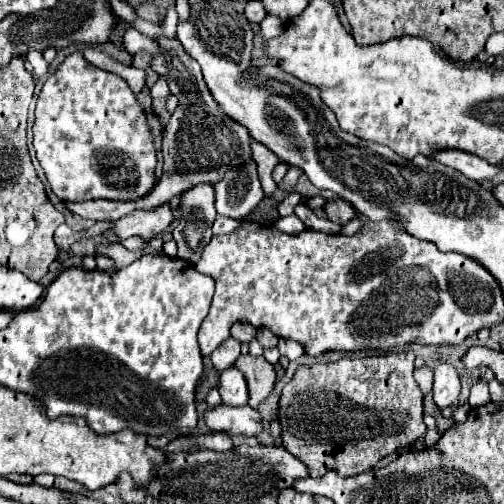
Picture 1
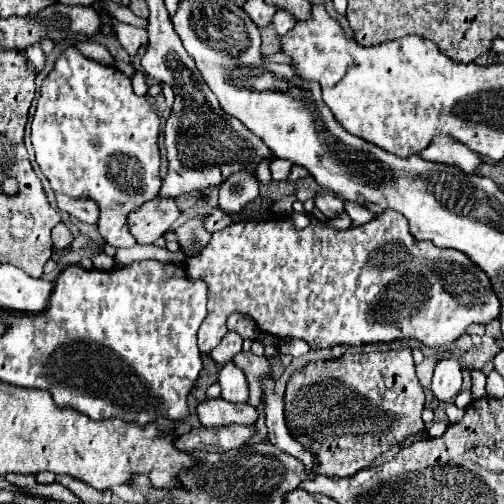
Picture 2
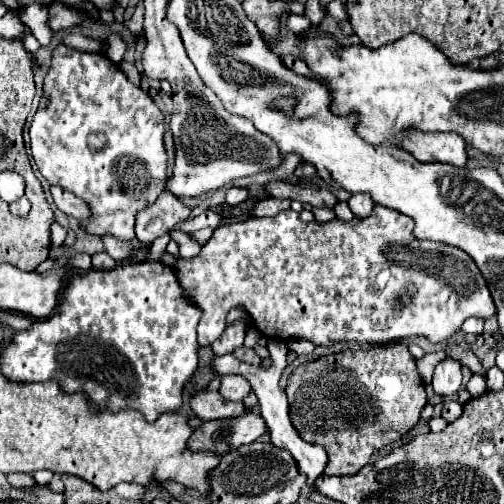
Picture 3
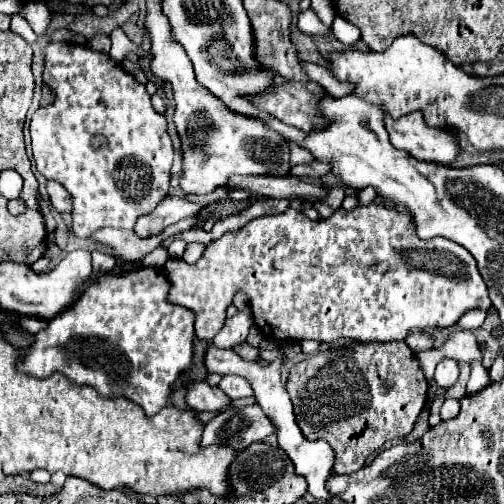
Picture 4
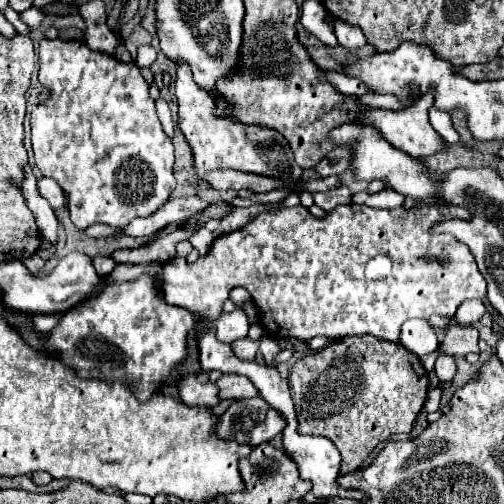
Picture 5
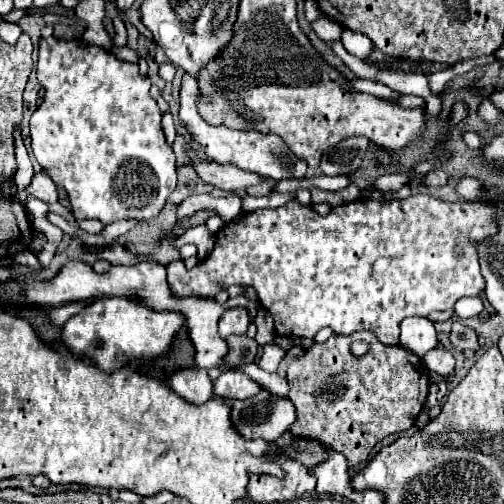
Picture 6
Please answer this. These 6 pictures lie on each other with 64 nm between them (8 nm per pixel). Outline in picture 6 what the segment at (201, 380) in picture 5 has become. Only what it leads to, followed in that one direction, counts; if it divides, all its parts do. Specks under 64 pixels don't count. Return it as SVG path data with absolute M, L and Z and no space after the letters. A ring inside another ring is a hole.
M184 368L168 376L168 386L192 404L204 404L212 398L212 380L206 370L200 368Z

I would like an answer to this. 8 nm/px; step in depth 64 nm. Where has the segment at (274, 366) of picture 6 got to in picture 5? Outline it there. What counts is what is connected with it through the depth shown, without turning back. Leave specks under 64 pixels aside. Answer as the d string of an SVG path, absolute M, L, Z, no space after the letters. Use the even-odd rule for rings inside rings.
M263 336L260 339L259 350L264 357L265 364L268 366L276 366L275 357L282 351L278 340Z

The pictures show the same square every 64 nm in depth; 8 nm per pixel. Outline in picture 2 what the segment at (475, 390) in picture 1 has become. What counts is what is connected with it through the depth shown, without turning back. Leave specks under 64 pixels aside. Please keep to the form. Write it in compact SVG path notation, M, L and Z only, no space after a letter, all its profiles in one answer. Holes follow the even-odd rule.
M470 366L471 375L472 375L472 387L471 394L472 400L478 400L480 398L487 397L487 392L485 389L486 385L486 376L482 371L476 370Z

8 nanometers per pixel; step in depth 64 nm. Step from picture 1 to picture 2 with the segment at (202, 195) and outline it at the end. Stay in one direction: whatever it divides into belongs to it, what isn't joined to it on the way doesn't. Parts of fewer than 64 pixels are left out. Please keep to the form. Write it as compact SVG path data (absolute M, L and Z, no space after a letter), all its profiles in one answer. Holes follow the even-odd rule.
M202 216L176 228L176 234L180 238L180 246L186 258L198 254L210 242L210 232L206 232L206 228L202 226Z

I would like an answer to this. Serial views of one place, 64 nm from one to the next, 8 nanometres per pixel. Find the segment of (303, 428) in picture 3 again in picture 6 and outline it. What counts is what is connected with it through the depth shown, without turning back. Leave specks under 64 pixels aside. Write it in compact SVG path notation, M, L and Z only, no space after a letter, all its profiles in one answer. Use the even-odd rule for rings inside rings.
M354 332L352 336L340 336L332 334L324 344L314 344L306 350L304 356L292 360L288 366L288 398L296 406L296 422L290 426L290 432L294 436L304 438L318 438L332 446L336 452L340 450L348 462L350 468L356 464L362 464L368 460L372 448L384 440L390 434L400 434L410 430L416 424L416 416L422 410L428 394L428 368L424 362L404 346L386 346L372 336L372 332ZM354 340L366 340L370 344L370 350L366 356L356 358L350 352L350 344Z

